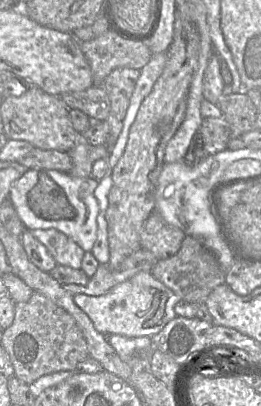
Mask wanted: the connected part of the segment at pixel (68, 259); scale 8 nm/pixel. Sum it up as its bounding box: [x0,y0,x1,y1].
[30,229,85,269]

